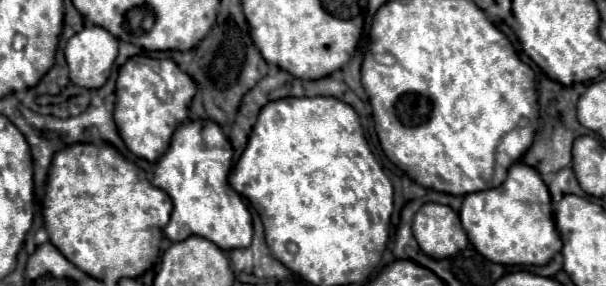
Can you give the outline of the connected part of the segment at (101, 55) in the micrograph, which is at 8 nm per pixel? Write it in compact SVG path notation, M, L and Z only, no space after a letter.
M87 26L69 38L65 60L69 78L83 88L101 88L113 68L119 40L101 26Z

